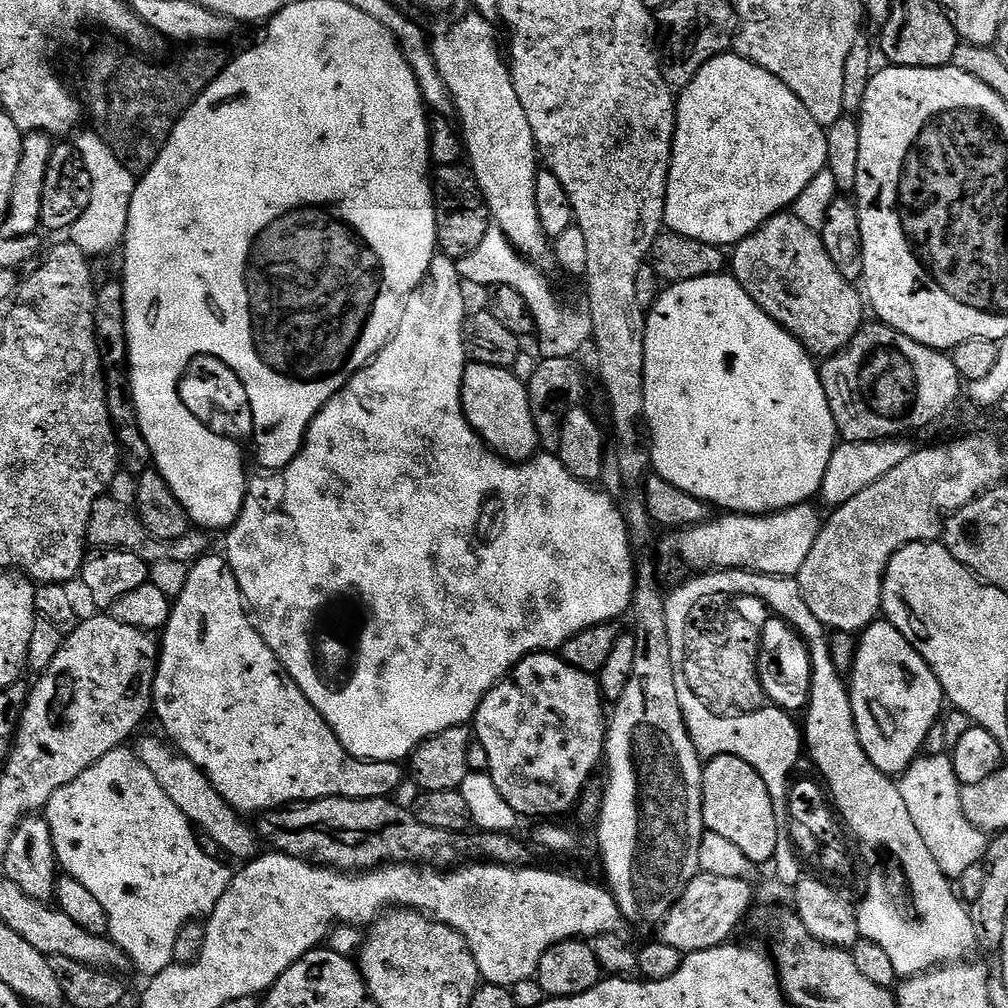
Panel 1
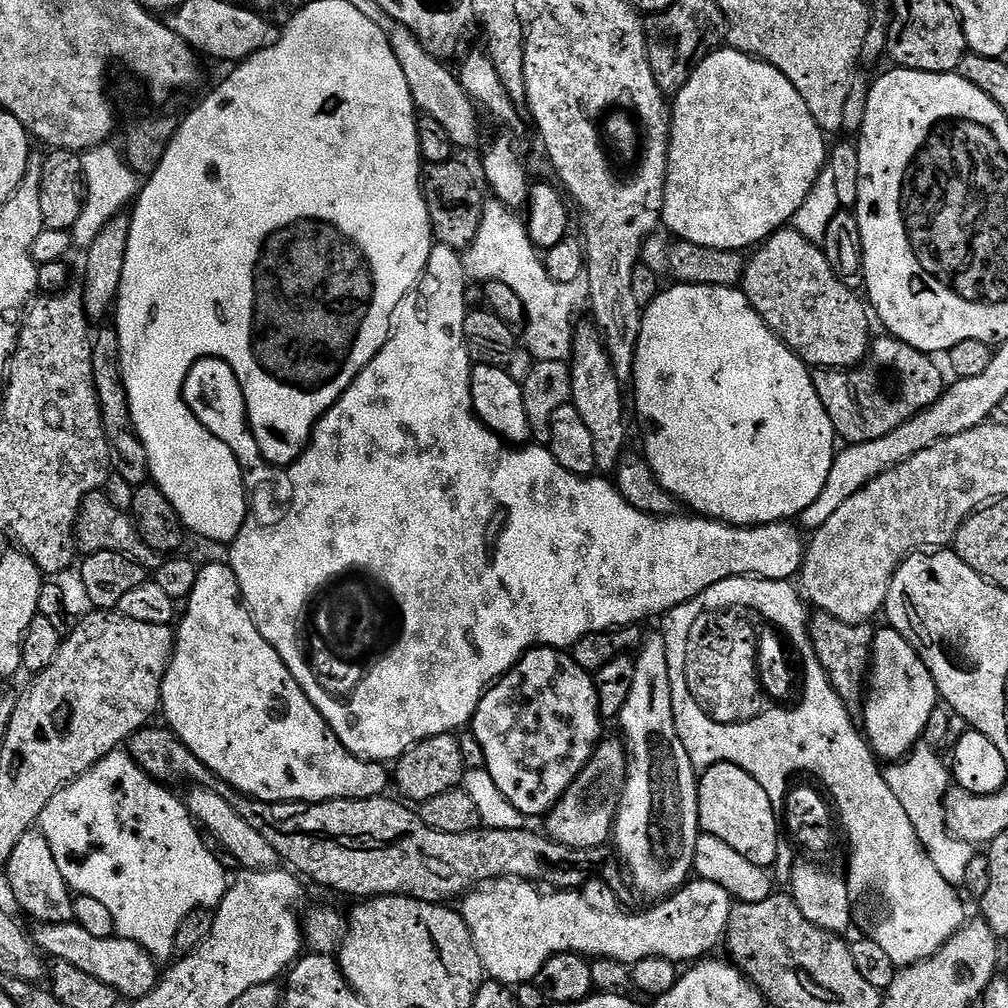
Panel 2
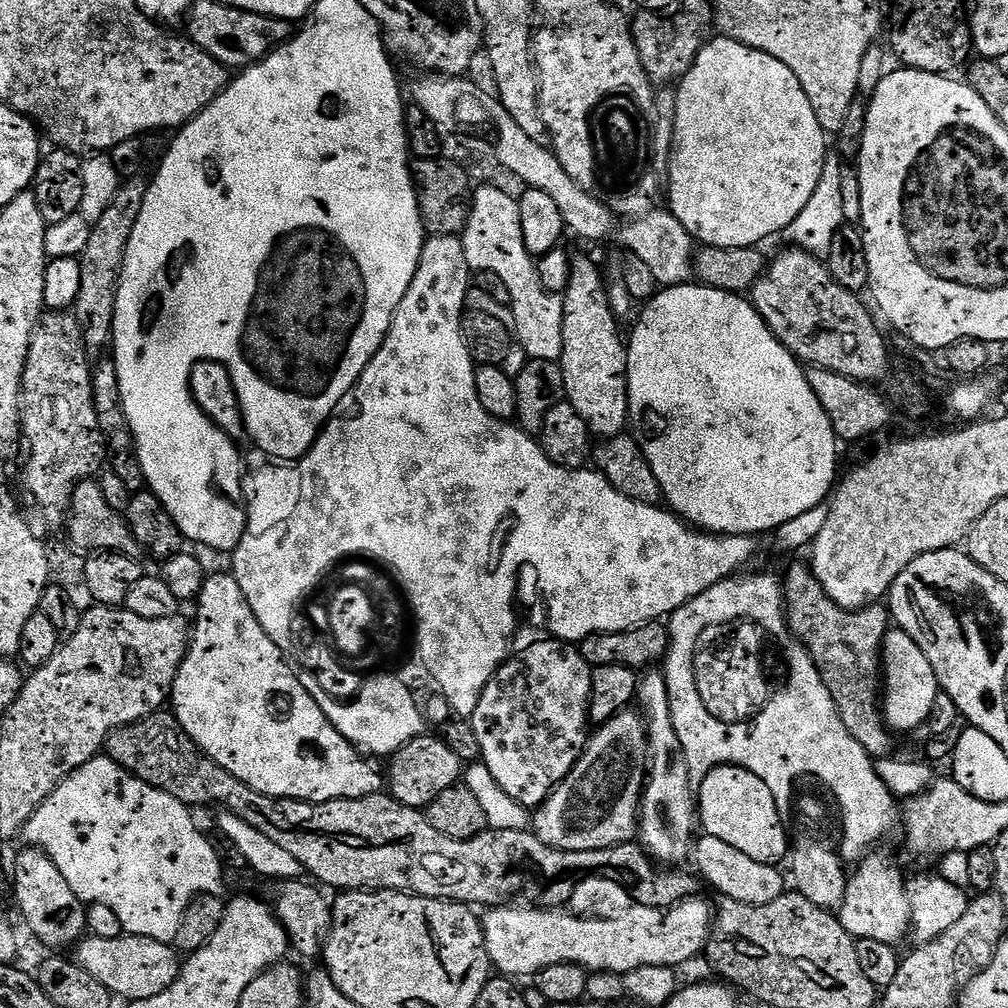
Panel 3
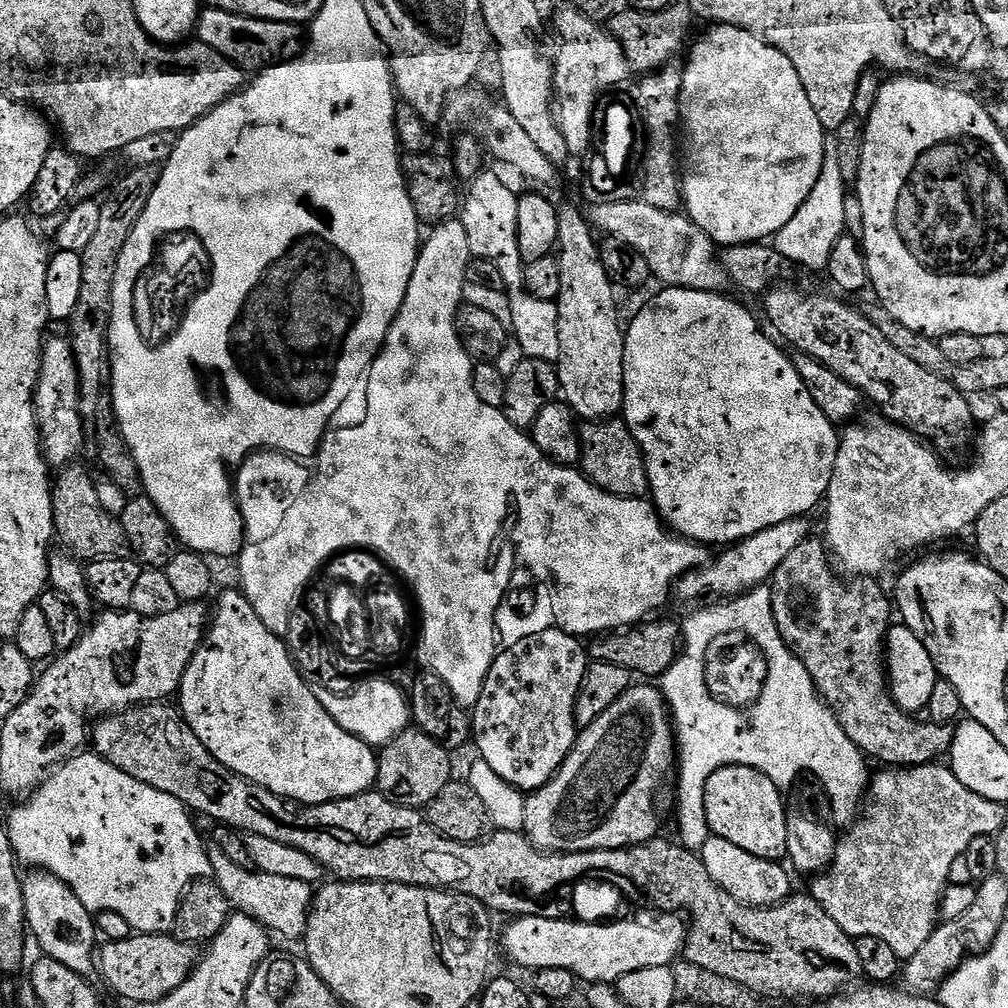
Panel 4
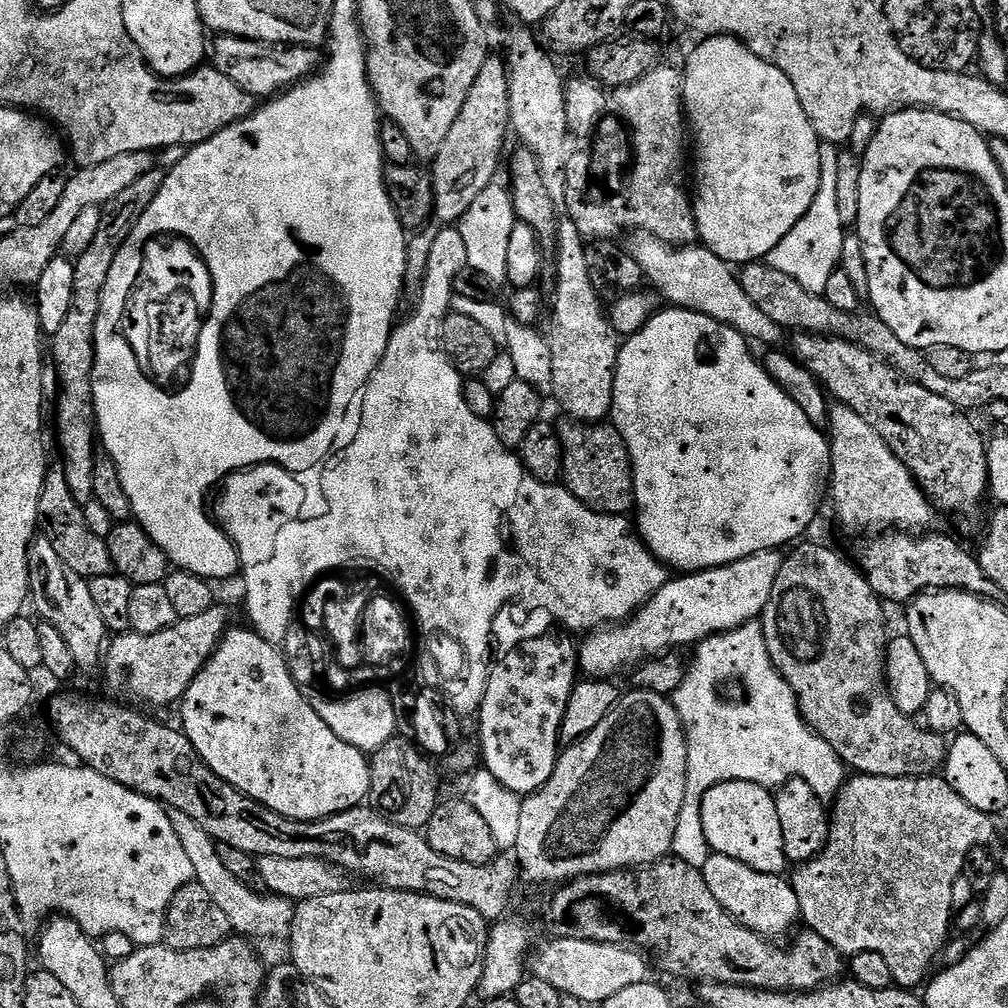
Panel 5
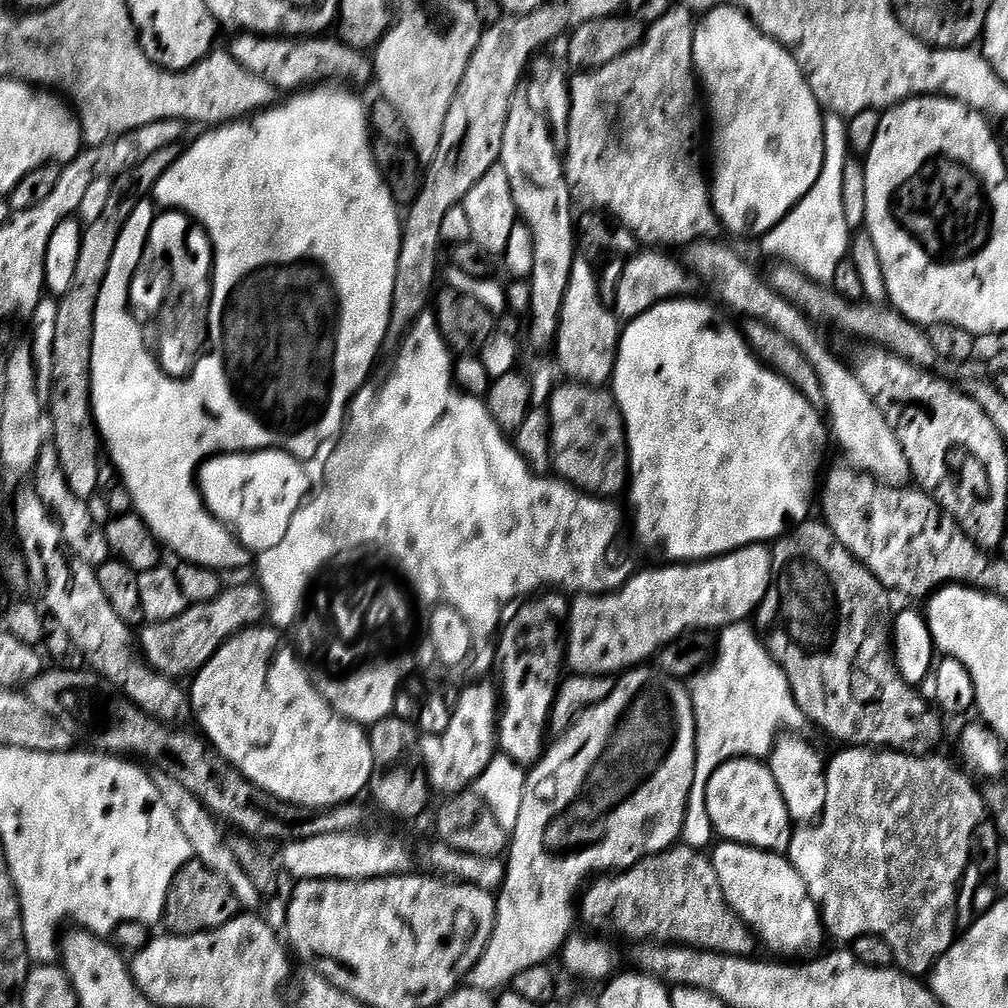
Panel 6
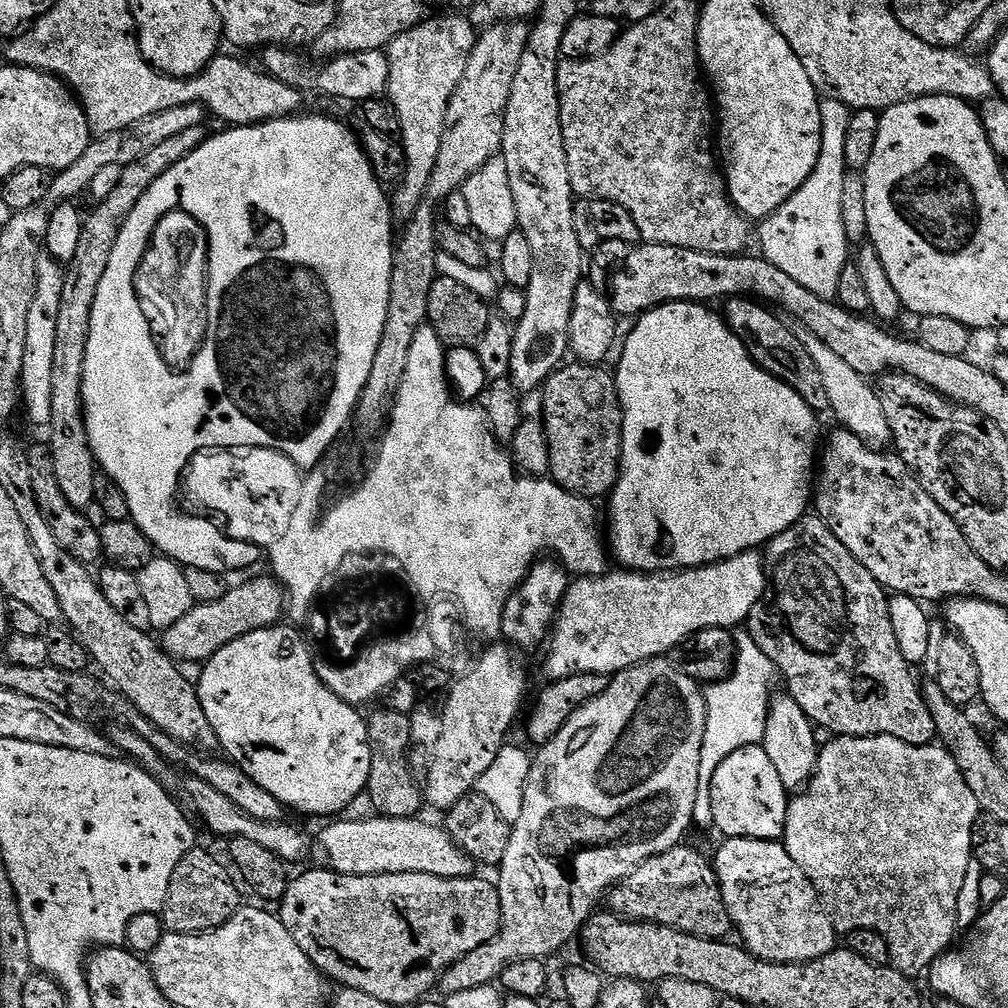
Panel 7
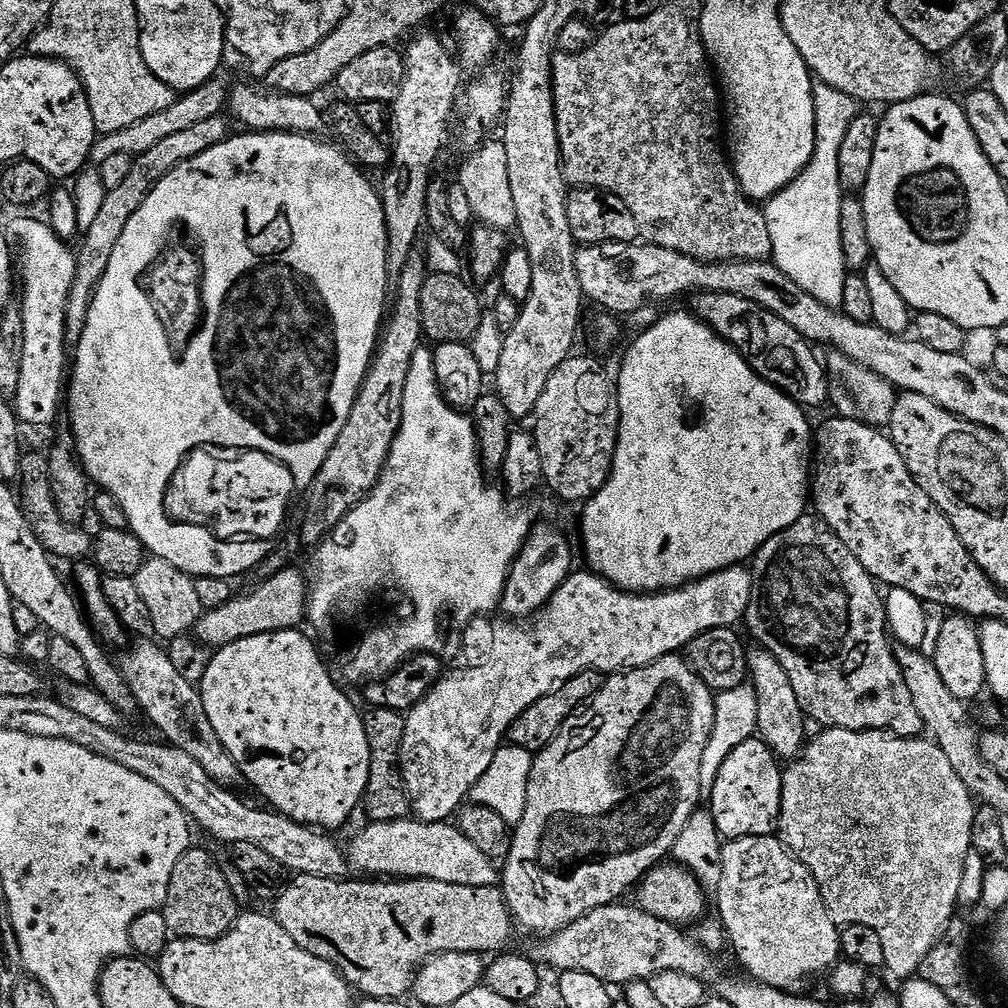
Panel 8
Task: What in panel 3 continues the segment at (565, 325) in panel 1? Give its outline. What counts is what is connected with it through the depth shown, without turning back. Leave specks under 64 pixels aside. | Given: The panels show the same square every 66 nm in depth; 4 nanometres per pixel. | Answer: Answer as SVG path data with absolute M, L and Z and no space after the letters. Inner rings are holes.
M479 185L473 191L468 226L460 237L469 269L475 273L499 276L508 288L514 336L529 359L558 362L563 352L564 299L557 292L545 290L537 277L535 259L526 250L522 239L519 199L496 186Z

